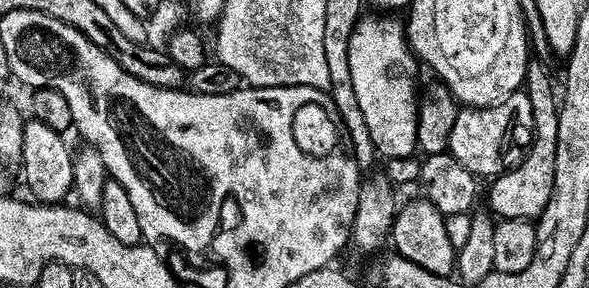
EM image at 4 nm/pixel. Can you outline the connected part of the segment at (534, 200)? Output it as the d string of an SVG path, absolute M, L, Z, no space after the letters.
M535 56L527 59L527 76L525 89L529 96L529 104L533 104L533 124L535 134L531 137L531 145L527 154L511 170L498 175L490 183L491 191L487 194L487 202L491 205L490 213L504 218L538 219L539 213L549 204L549 196L553 196L553 172L557 160L557 124L559 123L560 103L557 101L557 90L551 87L551 74Z

